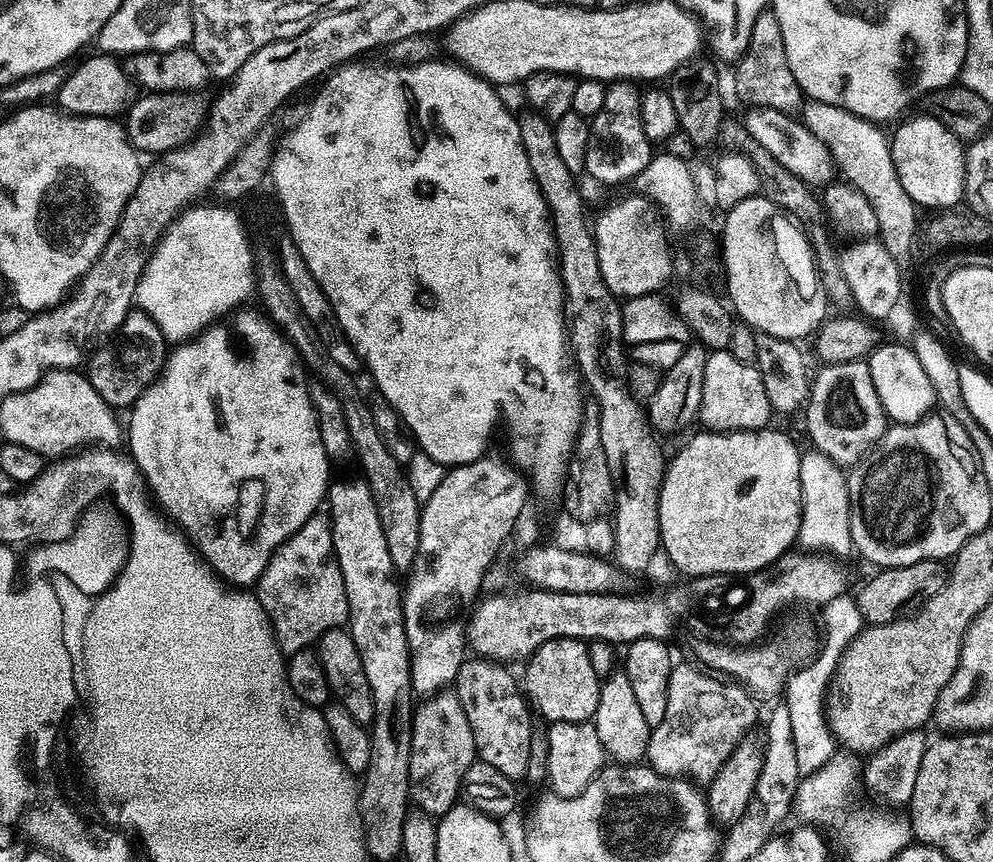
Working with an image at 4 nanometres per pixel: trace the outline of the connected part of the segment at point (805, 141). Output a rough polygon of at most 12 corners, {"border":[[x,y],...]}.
{"border":[[752,108],[752,140],[811,188],[835,179],[827,144],[789,113]]}

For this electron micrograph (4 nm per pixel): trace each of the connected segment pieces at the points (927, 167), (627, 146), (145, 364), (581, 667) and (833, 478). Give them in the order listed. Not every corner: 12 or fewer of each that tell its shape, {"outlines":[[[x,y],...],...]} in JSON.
{"outlines":[[[921,114],[890,136],[894,170],[921,209],[965,199],[965,145]],[[612,82],[590,120],[584,172],[635,181],[651,162],[641,89]],[[129,311],[91,353],[88,380],[131,409],[164,369],[152,316]],[[554,638],[522,684],[545,721],[591,721],[602,679],[589,645]],[[800,453],[799,543],[851,553],[845,469]]]}

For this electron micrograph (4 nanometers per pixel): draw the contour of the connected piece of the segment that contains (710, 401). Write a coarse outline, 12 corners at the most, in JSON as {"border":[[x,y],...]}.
{"border":[[727,351],[706,362],[699,422],[754,432],[774,413],[755,364]]}

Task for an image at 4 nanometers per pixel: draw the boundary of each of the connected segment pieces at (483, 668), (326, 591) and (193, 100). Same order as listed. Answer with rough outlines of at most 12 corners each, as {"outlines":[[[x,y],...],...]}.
{"outlines":[[[465,659],[454,691],[476,755],[525,779],[529,701],[503,663]],[[332,521],[277,546],[254,595],[285,654],[347,625]],[[195,91],[148,92],[126,113],[141,154],[192,143],[206,120]]]}

